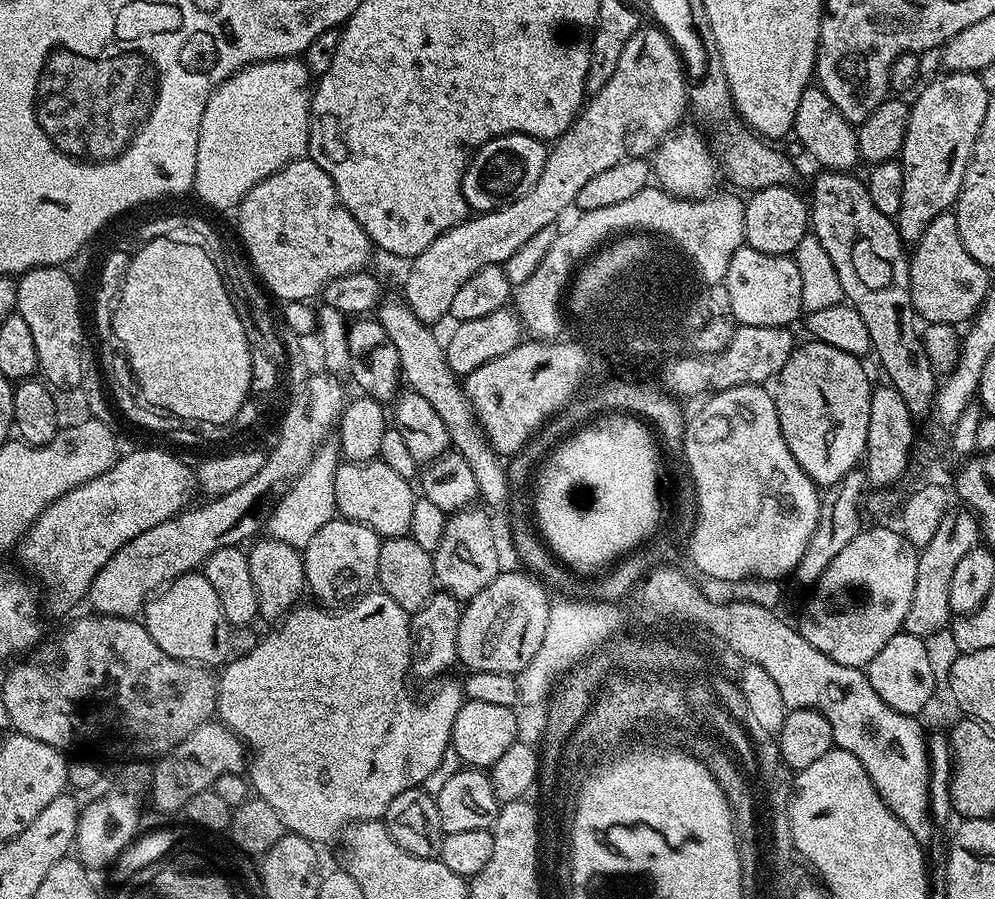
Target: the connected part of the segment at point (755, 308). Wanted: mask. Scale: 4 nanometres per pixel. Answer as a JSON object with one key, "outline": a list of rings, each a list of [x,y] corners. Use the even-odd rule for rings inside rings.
{"outline":[[[742,246],[734,254],[734,258],[730,258],[730,266],[726,270],[726,278],[724,279],[722,287],[728,291],[732,319],[737,325],[749,324],[750,326],[766,326],[767,328],[786,328],[795,325],[795,320],[798,318],[800,320],[802,313],[805,311],[802,302],[802,279],[801,275],[799,274],[798,266],[796,265],[792,256],[771,256],[770,254],[762,254],[753,248]]]}

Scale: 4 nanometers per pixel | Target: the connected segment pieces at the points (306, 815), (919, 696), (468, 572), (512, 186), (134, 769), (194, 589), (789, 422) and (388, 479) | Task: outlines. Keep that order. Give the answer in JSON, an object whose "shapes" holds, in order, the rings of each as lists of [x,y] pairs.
{"shapes":[[[[379,590],[369,591],[339,610],[329,610],[315,603],[303,604],[293,608],[283,617],[273,627],[277,628],[269,636],[262,637],[249,650],[248,656],[240,656],[237,660],[229,659],[223,665],[224,673],[219,673],[216,685],[215,715],[238,739],[243,740],[250,753],[250,763],[246,772],[250,777],[251,791],[277,812],[278,818],[282,818],[289,833],[311,840],[317,846],[323,846],[330,843],[336,835],[337,839],[351,825],[362,820],[380,820],[386,814],[390,802],[398,798],[398,794],[402,794],[407,788],[421,787],[425,783],[423,780],[430,779],[439,770],[444,755],[449,755],[454,718],[458,718],[458,710],[463,706],[466,697],[459,683],[444,684],[433,696],[428,696],[425,700],[415,700],[412,697],[412,692],[408,689],[408,668],[410,672],[414,664],[410,616],[386,593]]],[[[903,630],[896,632],[878,654],[868,663],[866,675],[874,694],[886,702],[895,712],[919,717],[925,711],[936,686],[934,671],[929,663],[925,637],[915,636]]],[[[469,506],[451,513],[444,527],[442,542],[438,542],[436,551],[432,553],[437,585],[461,602],[472,600],[478,590],[486,590],[486,586],[490,586],[502,571],[496,532],[487,514],[480,506]]],[[[517,132],[499,136],[483,144],[469,162],[462,182],[469,209],[476,214],[492,212],[522,198],[522,194],[529,192],[534,182],[538,182],[538,174],[542,174],[547,157],[545,141]]],[[[130,762],[124,767],[110,788],[80,811],[74,845],[77,859],[89,871],[95,872],[113,865],[119,855],[139,833],[142,802],[146,800],[152,783],[153,769],[142,762]]],[[[203,571],[187,572],[157,591],[144,605],[142,623],[150,638],[171,658],[203,666],[220,666],[229,659],[228,643],[234,628],[228,623],[222,602],[218,602],[218,594]]],[[[813,338],[808,342],[793,348],[786,366],[780,371],[780,385],[774,388],[778,422],[782,426],[782,438],[786,438],[786,446],[790,446],[790,454],[794,454],[798,466],[802,466],[802,470],[806,470],[808,477],[818,486],[831,486],[850,474],[866,455],[870,398],[874,384],[868,381],[868,372],[860,365],[863,364],[861,357],[851,356],[844,350]]],[[[379,458],[366,464],[341,462],[334,474],[334,498],[337,513],[345,520],[353,520],[362,526],[370,526],[381,538],[406,536],[410,533],[410,518],[414,518],[414,502],[417,493],[413,485]]]]}

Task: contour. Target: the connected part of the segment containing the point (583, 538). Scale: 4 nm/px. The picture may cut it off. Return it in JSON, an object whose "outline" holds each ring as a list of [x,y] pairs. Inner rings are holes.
{"outline":[[[622,412],[604,414],[596,419],[577,427],[575,431],[559,441],[556,447],[551,449],[548,455],[544,457],[534,476],[534,490],[536,486],[536,502],[534,498],[535,527],[538,529],[544,544],[547,545],[548,551],[554,555],[556,560],[563,562],[576,574],[578,572],[596,571],[596,573],[599,573],[601,570],[607,569],[625,554],[631,553],[633,549],[639,548],[645,541],[651,539],[662,524],[662,514],[660,518],[660,464],[662,465],[662,452],[658,447],[657,437],[651,427],[645,424],[640,417]]]}

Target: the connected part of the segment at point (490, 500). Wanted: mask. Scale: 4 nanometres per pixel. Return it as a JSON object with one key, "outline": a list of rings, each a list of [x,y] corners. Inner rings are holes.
{"outline":[[[385,295],[381,299],[378,305],[378,319],[382,330],[390,334],[390,342],[394,342],[398,350],[403,383],[411,391],[422,394],[422,398],[426,398],[426,402],[434,406],[438,418],[446,422],[451,447],[458,454],[462,454],[462,458],[466,458],[470,471],[478,482],[479,499],[485,500],[483,503],[489,509],[502,507],[508,500],[508,488],[510,489],[505,461],[489,446],[484,431],[476,423],[476,416],[472,412],[468,397],[464,394],[461,377],[457,376],[454,370],[450,370],[450,362],[444,353],[442,340],[432,333],[433,329],[429,325],[424,324],[409,310],[399,295]]]}

